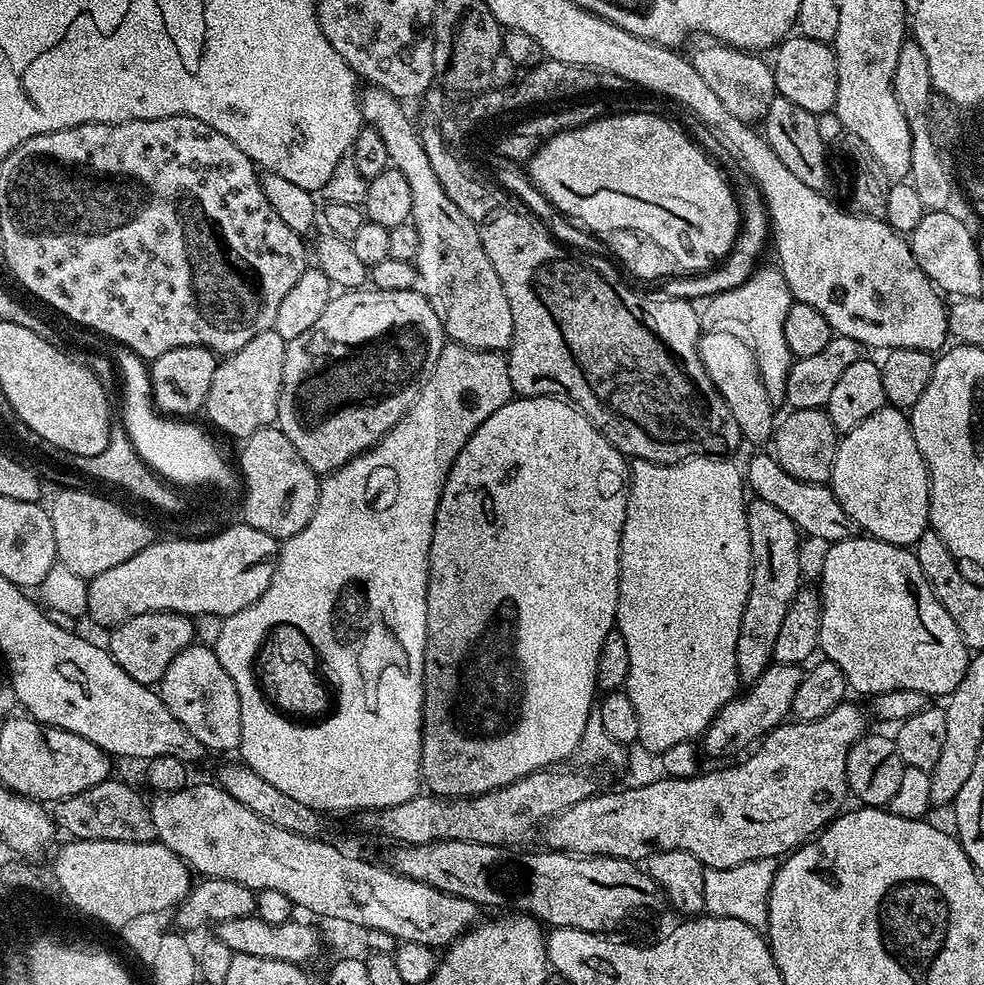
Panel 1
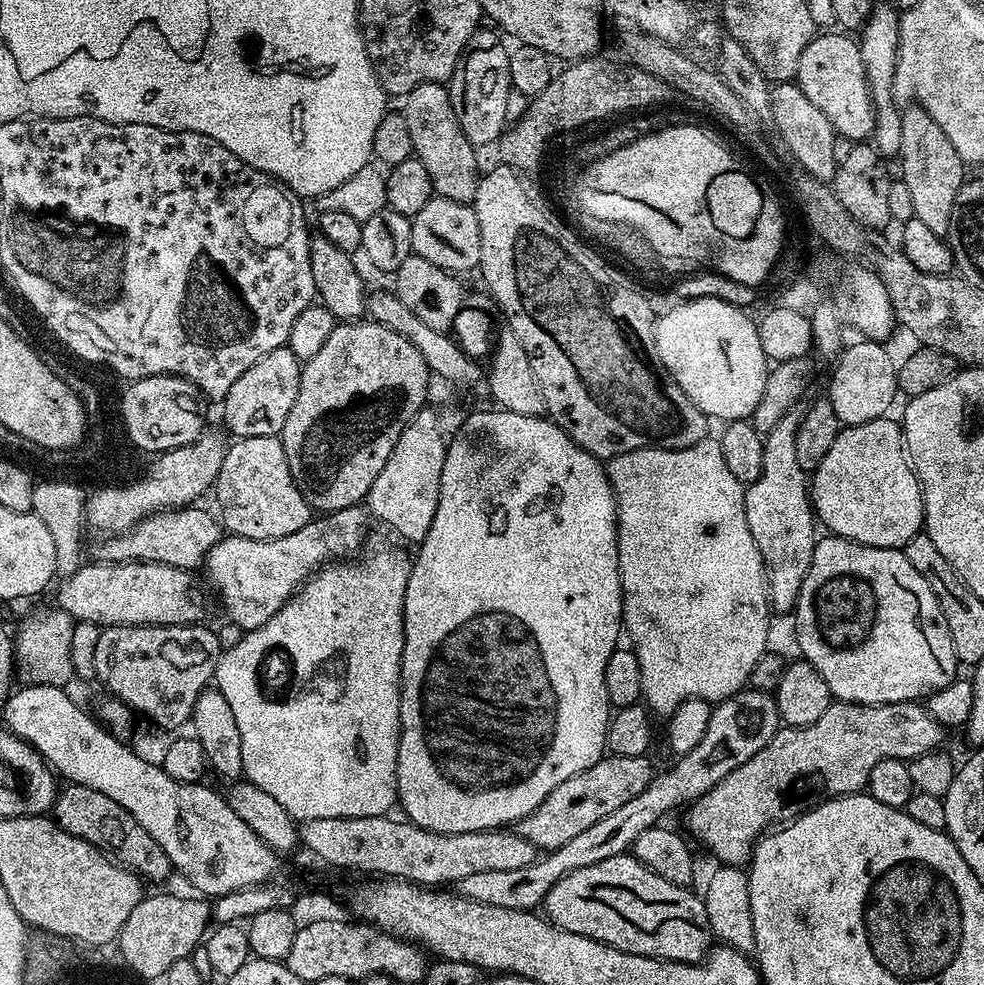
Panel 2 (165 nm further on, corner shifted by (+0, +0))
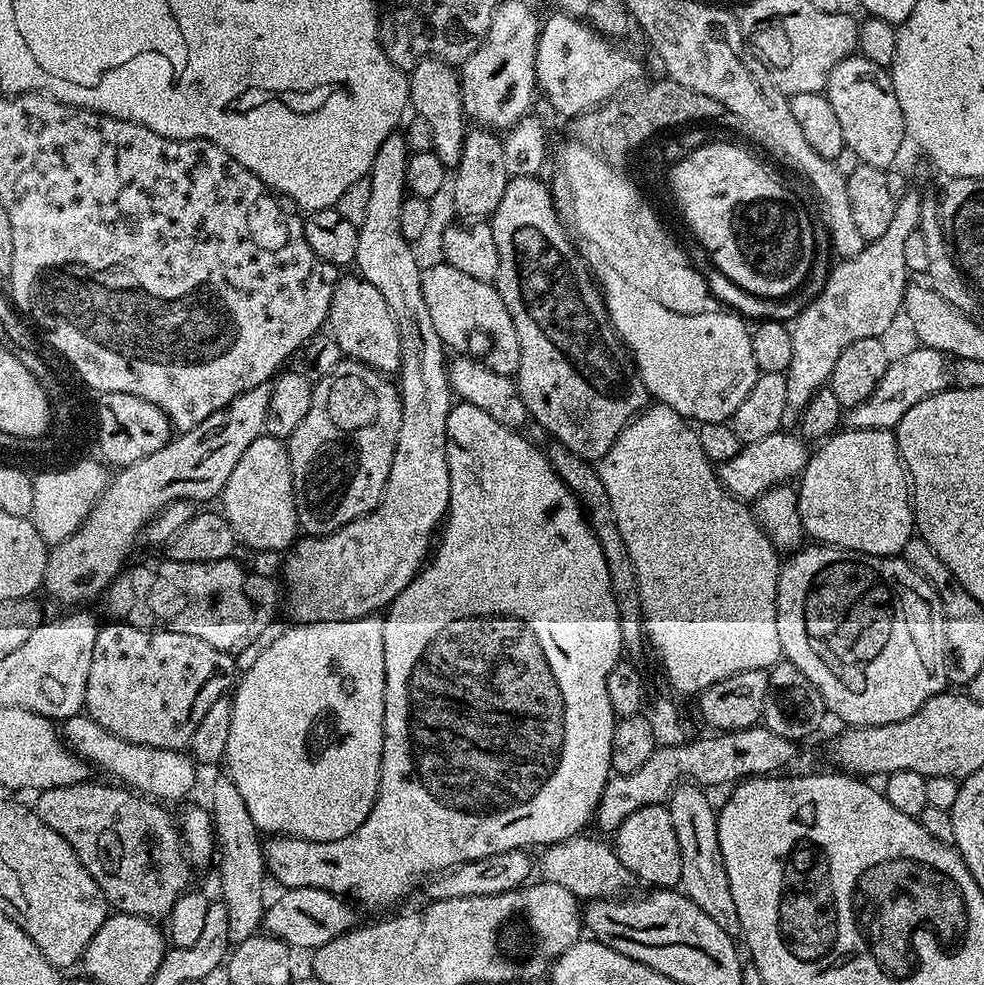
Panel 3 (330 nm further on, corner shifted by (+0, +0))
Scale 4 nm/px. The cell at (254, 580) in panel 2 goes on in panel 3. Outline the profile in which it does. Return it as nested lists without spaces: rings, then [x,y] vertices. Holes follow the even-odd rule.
[[[399,131],[390,133],[386,142],[378,146],[372,170],[367,175],[370,182],[370,202],[367,203],[366,218],[356,230],[358,250],[354,261],[354,268],[360,279],[370,282],[370,286],[376,287],[378,294],[386,298],[386,306],[390,306],[390,314],[394,314],[394,322],[398,326],[400,339],[398,391],[402,406],[402,422],[398,430],[394,462],[390,466],[390,478],[386,482],[384,499],[370,514],[325,536],[305,535],[297,539],[290,552],[292,557],[284,564],[284,580],[282,579],[282,588],[286,593],[282,604],[285,609],[288,607],[288,616],[292,619],[289,621],[293,625],[346,622],[387,609],[392,601],[398,598],[398,594],[406,590],[408,583],[415,578],[425,563],[430,552],[428,543],[432,540],[432,531],[435,528],[437,531],[441,527],[448,511],[450,474],[446,454],[448,441],[446,422],[454,403],[454,393],[448,384],[444,343],[442,338],[438,338],[438,330],[434,330],[430,310],[426,310],[426,300],[422,298],[420,278],[422,264],[416,261],[416,256],[412,253],[413,245],[403,236],[400,229],[400,215],[406,197],[406,166],[409,155],[408,141]]]

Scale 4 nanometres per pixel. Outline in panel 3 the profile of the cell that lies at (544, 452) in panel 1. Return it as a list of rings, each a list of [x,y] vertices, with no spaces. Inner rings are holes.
[[[453,403],[446,422],[450,498],[442,524],[444,537],[440,540],[440,549],[431,553],[430,559],[408,583],[406,590],[402,590],[402,594],[392,601],[383,617],[386,654],[384,749],[376,801],[366,822],[362,822],[354,834],[346,834],[346,838],[338,838],[334,842],[314,842],[276,834],[265,839],[264,866],[267,875],[271,879],[273,876],[281,889],[321,888],[335,896],[351,897],[357,905],[380,908],[383,904],[402,899],[415,886],[416,876],[428,878],[455,864],[502,854],[515,848],[528,850],[531,844],[560,844],[572,836],[581,835],[587,829],[584,827],[595,817],[600,795],[612,772],[610,742],[614,738],[617,716],[611,709],[606,682],[607,675],[622,660],[624,652],[618,606],[611,593],[610,575],[602,547],[576,496],[552,468],[547,455],[520,435],[524,434],[494,422],[494,418],[490,418],[486,410],[478,410],[478,406]]]

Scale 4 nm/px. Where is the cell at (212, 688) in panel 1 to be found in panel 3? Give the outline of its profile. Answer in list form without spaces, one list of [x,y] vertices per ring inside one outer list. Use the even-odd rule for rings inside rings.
[[[221,774],[212,784],[210,815],[218,845],[218,860],[220,856],[220,892],[224,895],[221,896],[222,903],[228,915],[228,939],[238,945],[257,935],[264,923],[264,845],[254,818],[250,818],[246,810],[246,802],[242,802],[242,794],[238,794],[238,786],[234,786],[227,774]]]

